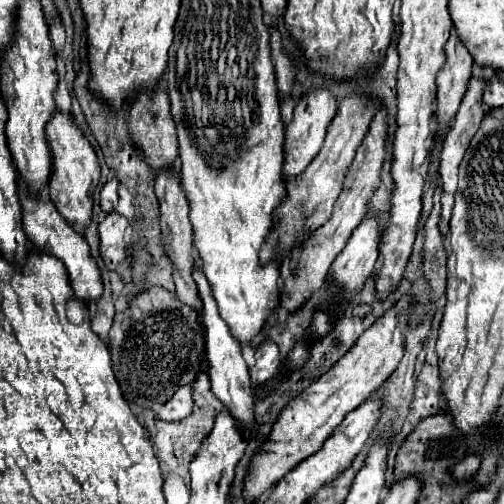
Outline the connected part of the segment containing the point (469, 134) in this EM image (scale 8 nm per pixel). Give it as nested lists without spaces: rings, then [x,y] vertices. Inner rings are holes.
[[[471,78],[471,84],[469,84],[469,90],[459,106],[459,112],[457,112],[457,118],[453,122],[453,130],[449,130],[449,138],[445,138],[445,146],[441,150],[441,164],[439,164],[439,176],[441,176],[441,220],[439,220],[439,230],[441,230],[441,236],[447,238],[449,234],[449,216],[451,216],[451,210],[453,210],[453,194],[457,190],[457,168],[463,160],[463,154],[465,150],[469,148],[469,142],[471,138],[475,136],[481,120],[483,120],[483,102],[481,102],[481,94],[483,94],[483,88],[485,88],[485,82],[483,80],[477,80],[477,78]]]

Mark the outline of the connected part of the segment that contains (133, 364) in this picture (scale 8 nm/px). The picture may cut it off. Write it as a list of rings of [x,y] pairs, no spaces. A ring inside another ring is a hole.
[[[161,286],[147,288],[129,300],[127,310],[115,314],[109,338],[113,372],[125,400],[141,408],[155,408],[157,404],[163,404],[155,412],[155,418],[163,422],[177,422],[191,414],[191,382],[197,376],[199,360],[205,352],[203,328],[197,322],[195,308],[183,304],[175,298],[175,294]]]

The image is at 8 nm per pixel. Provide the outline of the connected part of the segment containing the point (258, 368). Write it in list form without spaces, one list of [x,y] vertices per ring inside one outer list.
[[[265,340],[257,346],[255,352],[255,366],[249,366],[249,376],[251,376],[251,386],[259,386],[267,380],[271,380],[281,366],[281,356],[279,356],[279,346],[271,340]]]

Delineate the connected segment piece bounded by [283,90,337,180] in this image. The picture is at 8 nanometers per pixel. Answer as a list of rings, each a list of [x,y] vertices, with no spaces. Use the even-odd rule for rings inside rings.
[[[315,90],[313,94],[309,94],[297,102],[293,120],[285,126],[285,144],[283,144],[285,146],[285,162],[283,162],[283,166],[285,166],[283,178],[285,180],[301,174],[309,166],[309,162],[317,156],[317,152],[323,146],[327,126],[331,124],[333,116],[335,116],[335,110],[337,110],[337,104],[329,90]]]

